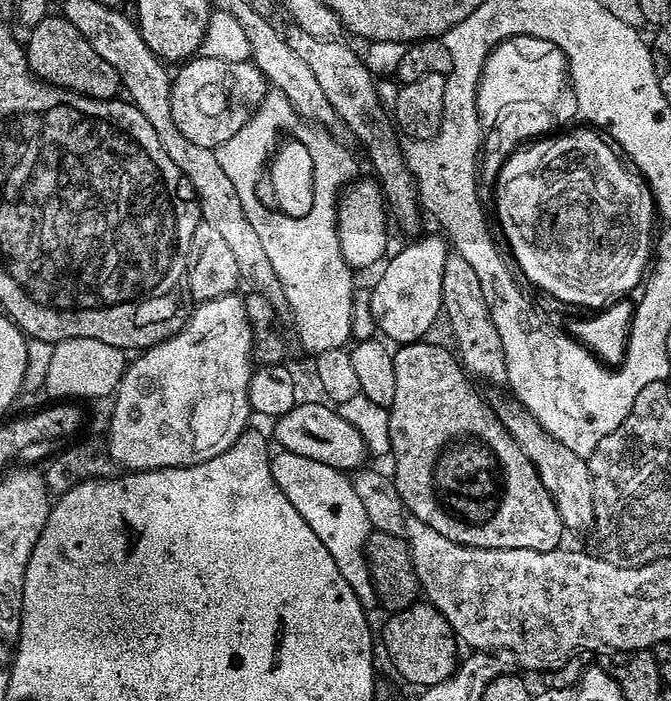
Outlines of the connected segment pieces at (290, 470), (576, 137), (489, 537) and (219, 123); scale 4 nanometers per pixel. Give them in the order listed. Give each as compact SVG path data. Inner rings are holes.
M283 450L277 453L272 456L272 473L276 485L290 498L298 514L306 518L310 530L318 534L326 550L330 550L342 578L350 582L350 590L354 590L360 605L365 610L372 610L374 606L376 608L378 599L364 553L370 525L366 510L362 507L362 498L358 498L351 479L341 469L326 466L326 462L314 462L314 458L302 458L302 454Z
M584 126L581 132L572 131L537 139L523 150L513 152L498 173L500 193L497 196L495 193L494 208L496 204L496 216L512 247L515 267L522 276L524 271L523 279L529 285L537 284L564 304L603 305L628 294L636 283L639 285L645 275L644 267L647 264L649 267L654 252L654 234L648 231L648 197L652 190L644 192L640 188L644 177L636 180L639 172L632 176L635 167L615 143L610 142L604 148L608 140L602 144L604 136L596 140L601 133L595 127Z
M427 342L405 343L397 347L394 352L395 374L397 378L397 390L390 407L390 438L392 439L391 459L396 459L396 472L394 479L396 489L402 498L405 509L417 517L419 523L438 530L438 534L450 536L454 542L467 544L469 548L525 548L526 550L538 550L539 552L551 552L561 547L560 539L566 533L563 519L556 509L556 501L552 493L545 488L543 482L534 471L529 453L523 452L516 445L516 440L504 429L502 421L496 417L496 412L480 397L480 392L471 384L469 373L458 359L457 353L451 347L443 348L440 344L426 344Z
M197 55L187 62L179 65L180 73L175 73L170 84L172 93L172 119L171 123L176 129L194 142L199 148L220 147L265 103L270 85L264 79L260 69L248 60L242 62L226 62L222 58L206 58Z

